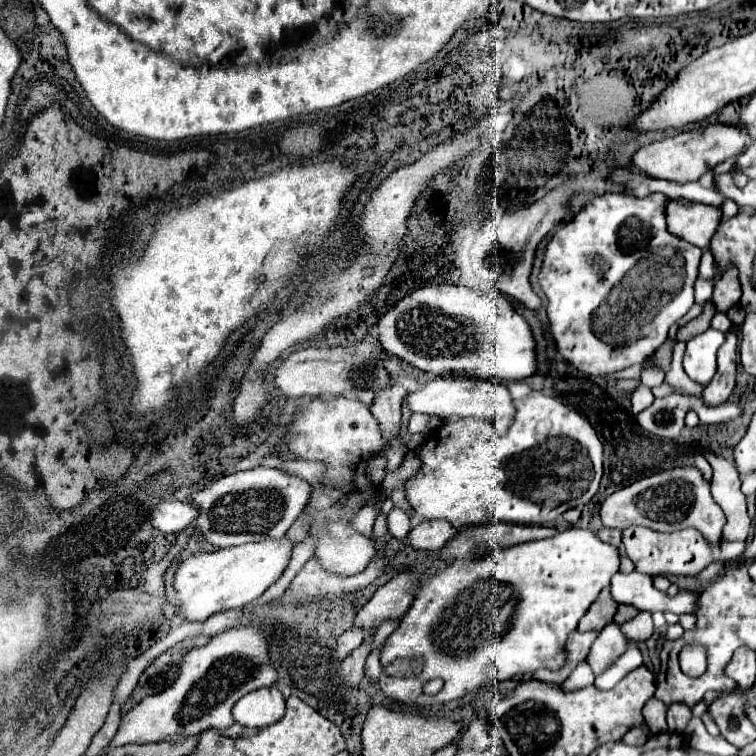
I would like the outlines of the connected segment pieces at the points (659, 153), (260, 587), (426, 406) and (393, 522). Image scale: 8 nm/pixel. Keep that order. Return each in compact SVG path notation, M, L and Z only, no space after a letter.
M706 125L700 129L678 133L676 137L666 137L666 139L660 139L660 141L640 147L632 155L632 167L652 179L664 179L664 181L672 181L672 183L688 183L688 181L696 181L706 171L712 171L718 163L726 161L728 157L740 155L744 143L746 143L746 135L738 127Z
M282 537L282 539L266 539L262 543L246 543L240 547L230 547L230 549L220 549L212 553L194 553L186 557L176 573L174 573L174 601L172 601L172 615L176 621L206 621L210 615L224 611L224 609L234 609L234 607L244 607L256 597L260 597L286 569L288 561L292 555L292 543Z
M434 377L426 381L420 389L406 395L406 403L412 413L424 413L424 415L436 415L436 417L462 417L466 411L466 417L482 417L496 425L496 431L506 431L510 425L510 419L514 415L512 399L504 385L492 383L488 379L454 379L454 377Z
M392 509L388 513L388 533L392 537L396 537L398 541L402 541L408 535L410 529L412 529L412 525L410 525L410 519L408 519L408 515L404 511Z

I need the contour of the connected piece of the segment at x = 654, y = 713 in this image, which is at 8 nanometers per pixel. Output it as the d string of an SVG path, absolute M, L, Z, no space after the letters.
M650 699L646 703L646 707L644 707L644 723L648 725L648 729L654 735L668 731L668 727L666 727L666 711L668 711L668 707L658 699Z

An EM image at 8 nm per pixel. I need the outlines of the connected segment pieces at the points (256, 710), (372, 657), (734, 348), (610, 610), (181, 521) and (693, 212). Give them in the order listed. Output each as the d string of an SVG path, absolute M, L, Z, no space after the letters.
M276 685L244 695L232 709L234 721L250 729L262 729L266 725L272 725L280 721L284 713L286 701Z
M378 647L376 651L372 651L372 653L368 655L368 661L366 661L366 677L368 677L368 679L378 681L380 673L384 671L384 667L380 665L380 653L382 653L382 647Z
M734 329L726 333L726 341L718 351L718 371L712 381L704 387L704 401L708 405L724 403L736 385L736 369L738 369L738 335Z
M604 589L598 599L590 605L590 609L586 611L586 615L580 619L578 623L578 631L586 633L586 631L602 631L604 625L608 625L616 613L618 605L610 599L608 589Z
M162 501L150 509L150 525L160 533L180 533L194 521L194 507L180 501Z
M670 199L666 203L668 231L700 249L706 249L716 227L720 225L722 211L710 205L694 203L688 199Z

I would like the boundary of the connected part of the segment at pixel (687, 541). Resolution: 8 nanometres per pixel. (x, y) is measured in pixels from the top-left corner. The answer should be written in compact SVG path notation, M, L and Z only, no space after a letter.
M632 525L632 527L622 531L622 545L624 545L624 553L632 559L636 571L642 571L642 573L652 575L652 577L660 575L660 573L666 573L666 575L698 575L712 561L730 561L730 559L738 557L746 547L745 542L722 541L722 543L718 543L718 547L712 549L702 539L702 535L694 529L676 531L674 535L660 535L658 531L638 527L638 525Z

